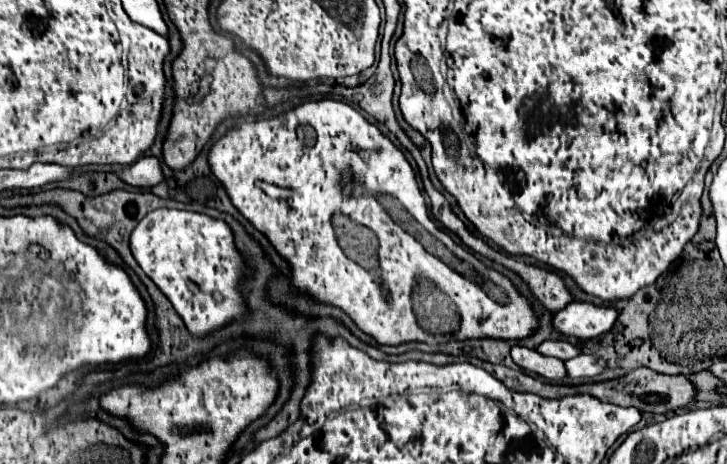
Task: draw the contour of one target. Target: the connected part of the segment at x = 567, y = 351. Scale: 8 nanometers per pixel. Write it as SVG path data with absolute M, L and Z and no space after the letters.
M564 339L544 341L544 343L538 347L538 353L552 355L552 357L558 357L558 359L562 359L562 361L568 361L568 359L580 355L580 347L578 347L578 345L572 345L570 341L564 341Z

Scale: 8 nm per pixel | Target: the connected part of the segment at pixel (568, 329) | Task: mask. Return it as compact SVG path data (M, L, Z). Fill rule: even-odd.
M570 303L566 309L556 311L554 327L578 339L594 339L608 333L618 319L618 311L594 303Z

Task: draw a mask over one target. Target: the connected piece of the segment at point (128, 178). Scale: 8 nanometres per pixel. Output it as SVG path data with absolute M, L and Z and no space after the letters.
M154 157L138 159L136 163L126 167L124 171L120 171L118 177L132 187L154 187L164 179L162 169L160 169L160 161Z

